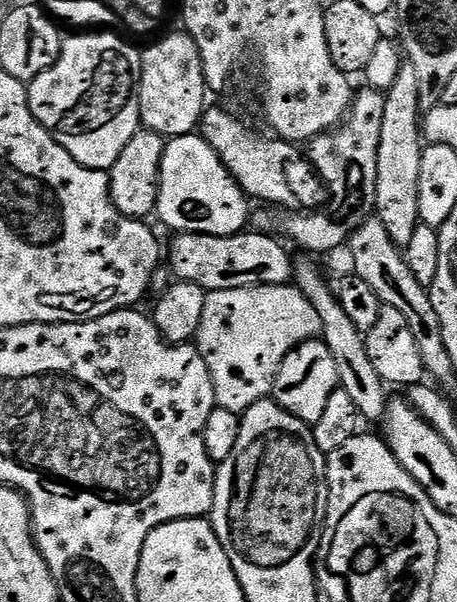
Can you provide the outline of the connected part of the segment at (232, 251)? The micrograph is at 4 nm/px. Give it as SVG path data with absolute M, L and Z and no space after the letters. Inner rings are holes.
M243 231L240 233L233 233L231 237L217 237L216 235L204 235L203 233L174 233L172 239L174 242L171 243L170 249L168 245L168 257L170 253L170 265L174 268L174 277L179 281L187 281L188 283L196 283L202 289L209 292L228 291L229 288L248 288L256 287L257 285L289 285L291 284L292 278L296 273L296 261L295 258L290 258L290 253L281 245L283 242L279 240L277 236L269 237L266 233L250 233L251 231Z

